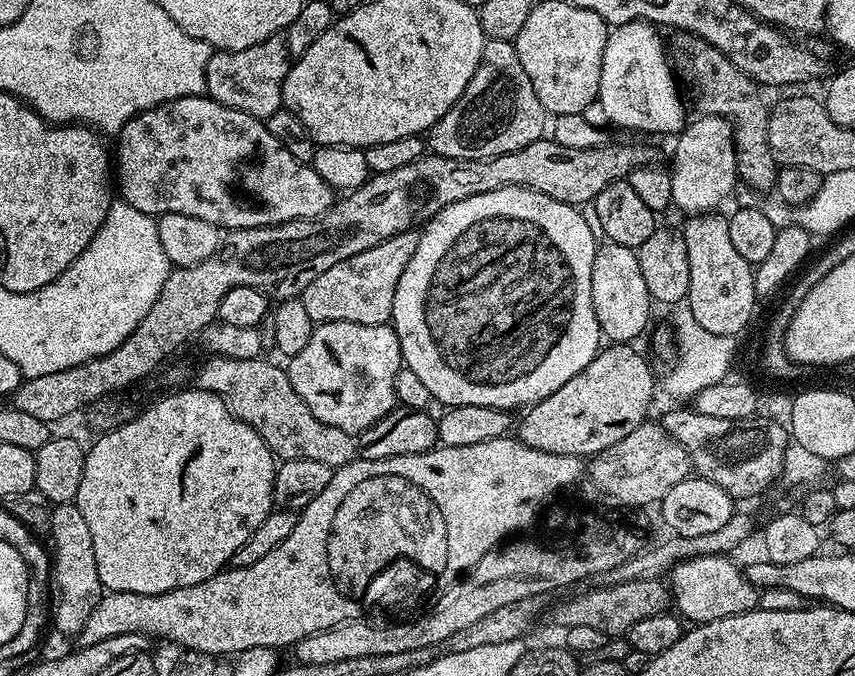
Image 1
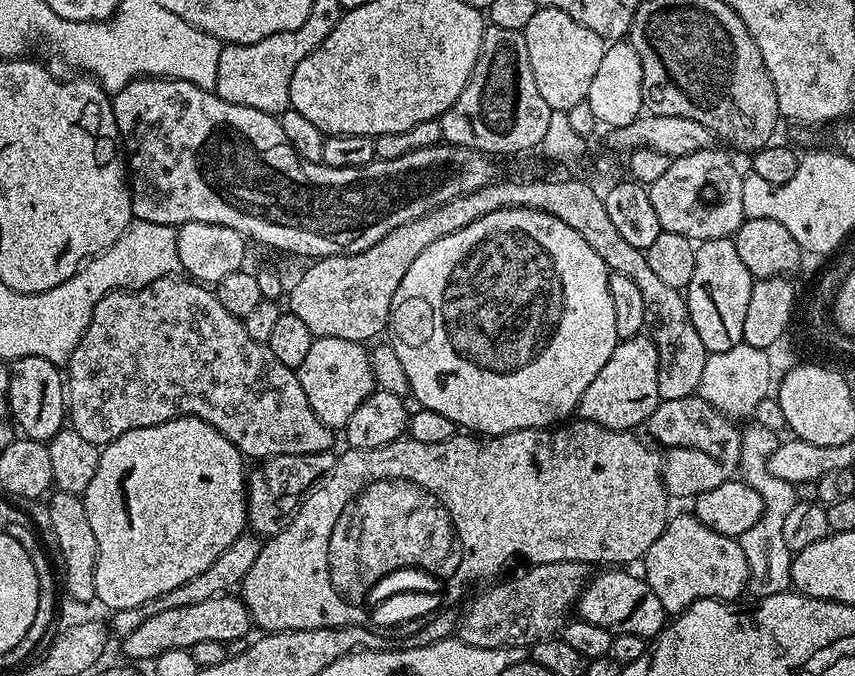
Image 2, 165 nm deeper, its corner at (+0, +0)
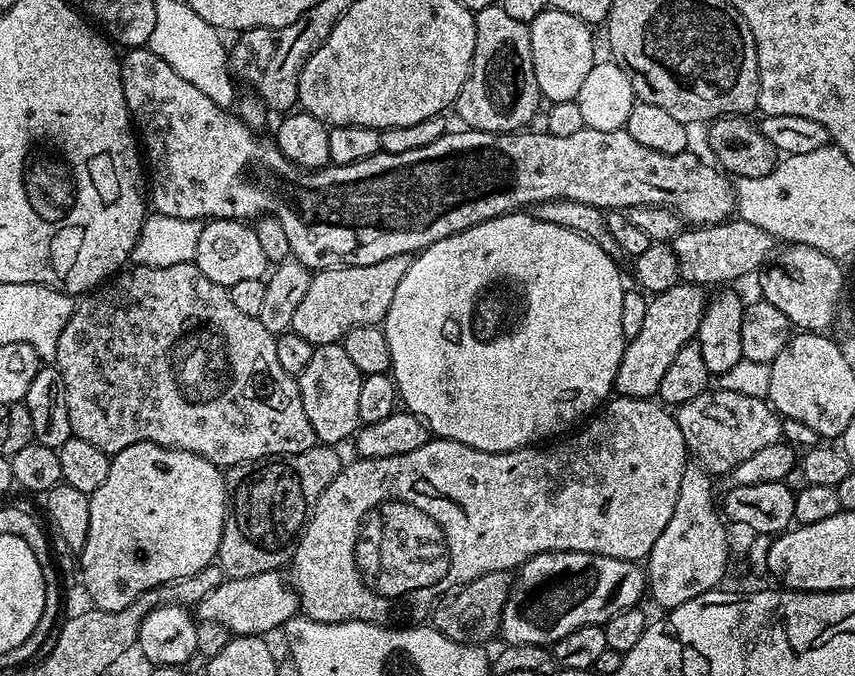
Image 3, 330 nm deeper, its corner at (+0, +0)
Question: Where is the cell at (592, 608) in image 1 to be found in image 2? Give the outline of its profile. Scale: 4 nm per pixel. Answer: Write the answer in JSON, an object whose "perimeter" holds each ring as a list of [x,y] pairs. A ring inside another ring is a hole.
{"perimeter":[[[567,560],[533,564],[525,569],[521,576],[482,593],[465,610],[464,617],[458,620],[458,638],[462,643],[479,648],[528,650],[540,640],[555,637],[563,629],[589,582],[589,565]]]}

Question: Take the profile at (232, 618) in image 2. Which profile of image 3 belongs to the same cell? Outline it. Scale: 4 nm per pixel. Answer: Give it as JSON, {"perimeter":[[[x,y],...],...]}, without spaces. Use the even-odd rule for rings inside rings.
{"perimeter":[[[279,571],[254,574],[250,578],[225,578],[206,598],[202,598],[194,606],[194,612],[201,621],[217,624],[230,630],[233,636],[261,636],[275,630],[283,629],[284,623],[300,612],[300,601],[287,579],[280,577]]]}

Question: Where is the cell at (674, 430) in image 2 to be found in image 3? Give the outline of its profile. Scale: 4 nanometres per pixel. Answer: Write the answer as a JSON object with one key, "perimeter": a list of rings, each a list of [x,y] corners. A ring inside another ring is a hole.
{"perimeter":[[[720,388],[704,392],[688,404],[679,405],[678,412],[676,421],[689,453],[700,462],[713,459],[710,468],[716,474],[720,471],[731,473],[738,462],[746,462],[750,454],[755,454],[765,446],[779,444],[782,440],[782,417],[767,399],[747,397],[746,394]]]}

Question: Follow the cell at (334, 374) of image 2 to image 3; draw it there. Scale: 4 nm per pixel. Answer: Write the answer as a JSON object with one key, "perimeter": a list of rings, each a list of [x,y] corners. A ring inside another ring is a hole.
{"perimeter":[[[343,343],[317,344],[313,347],[310,363],[307,364],[306,370],[302,370],[298,383],[302,394],[302,407],[306,410],[306,418],[310,418],[310,426],[314,426],[314,434],[321,445],[340,446],[347,436],[348,439],[355,437],[357,429],[361,427],[358,418],[358,397],[362,391],[363,381],[364,376],[358,370],[358,366],[354,366],[354,362],[350,362]]]}

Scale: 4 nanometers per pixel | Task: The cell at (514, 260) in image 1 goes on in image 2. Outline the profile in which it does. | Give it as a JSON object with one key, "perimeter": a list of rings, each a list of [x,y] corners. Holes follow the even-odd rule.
{"perimeter":[[[529,208],[494,210],[494,214],[486,214],[486,218],[478,218],[478,222],[470,222],[470,226],[454,230],[454,234],[446,234],[446,238],[438,238],[438,242],[426,246],[426,250],[422,250],[422,254],[410,262],[406,278],[402,278],[398,285],[398,294],[394,294],[392,313],[388,319],[388,328],[392,332],[390,342],[402,361],[402,367],[406,369],[406,378],[410,378],[411,395],[416,396],[416,404],[420,408],[429,408],[442,414],[457,429],[484,438],[527,428],[550,428],[567,421],[567,416],[579,409],[586,386],[598,378],[598,370],[606,366],[618,343],[614,330],[614,301],[610,298],[608,285],[609,275],[604,260],[598,258],[594,246],[590,246],[582,234],[566,226],[566,222],[558,222],[558,218],[550,214]]]}

